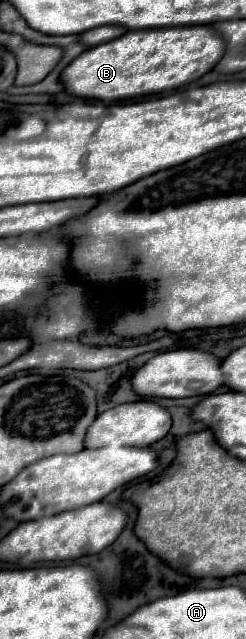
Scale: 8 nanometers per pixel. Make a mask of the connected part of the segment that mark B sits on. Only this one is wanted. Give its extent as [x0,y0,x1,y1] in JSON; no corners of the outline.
[62,26,222,102]

